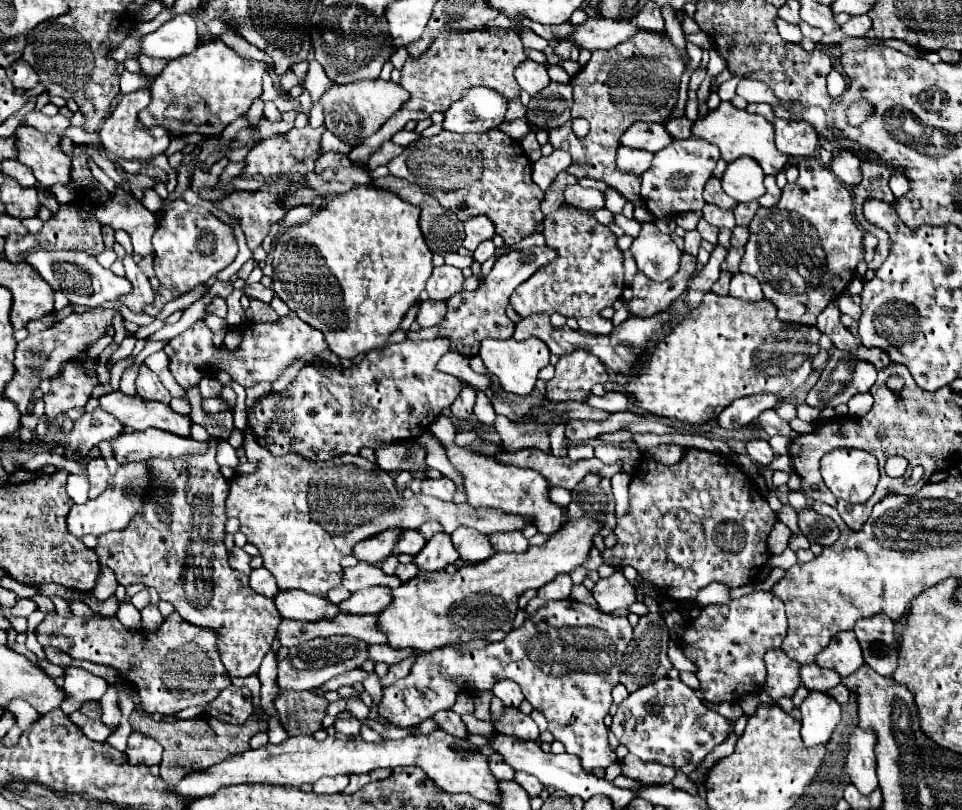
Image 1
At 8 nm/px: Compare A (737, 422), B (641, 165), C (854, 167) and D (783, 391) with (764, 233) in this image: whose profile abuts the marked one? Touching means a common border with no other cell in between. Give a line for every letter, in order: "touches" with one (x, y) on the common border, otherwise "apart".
A: apart
B: apart
C: touches (839, 179)
D: touches (783, 320)

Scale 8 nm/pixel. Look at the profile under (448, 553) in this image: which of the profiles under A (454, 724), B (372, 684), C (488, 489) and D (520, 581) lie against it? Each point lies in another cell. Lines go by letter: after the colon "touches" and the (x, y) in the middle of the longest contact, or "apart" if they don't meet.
A: apart
B: apart
C: apart
D: touches (432, 571)

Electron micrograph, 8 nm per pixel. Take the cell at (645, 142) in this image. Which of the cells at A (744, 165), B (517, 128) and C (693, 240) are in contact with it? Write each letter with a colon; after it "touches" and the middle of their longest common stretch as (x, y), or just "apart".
A: apart
B: apart
C: apart

